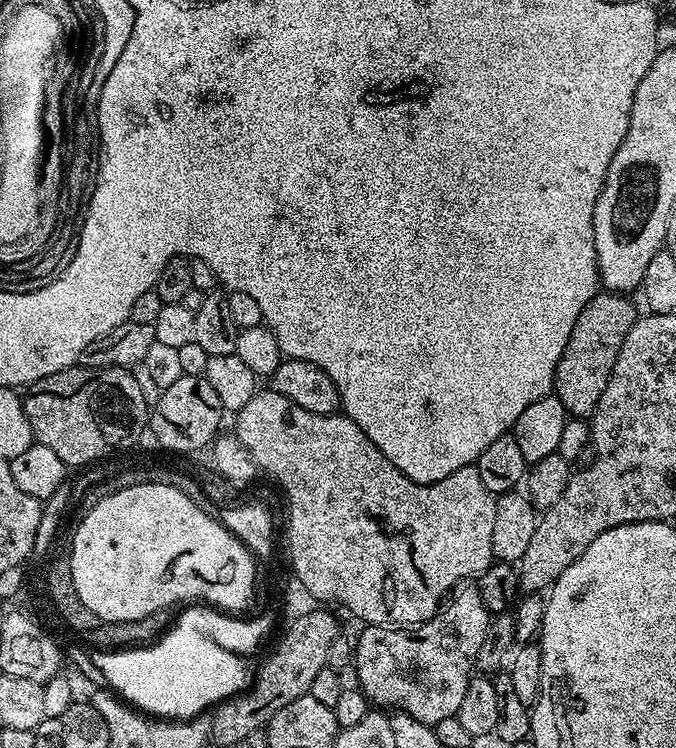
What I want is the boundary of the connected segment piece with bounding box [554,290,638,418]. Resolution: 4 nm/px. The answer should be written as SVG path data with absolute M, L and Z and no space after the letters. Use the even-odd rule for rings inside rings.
M600 290L597 291L594 298L590 298L590 302L586 302L586 306L582 306L582 314L578 314L578 318L574 322L574 330L566 342L566 350L556 367L554 394L561 400L562 406L565 407L569 417L591 417L592 411L596 408L598 398L602 398L602 390L606 390L606 382L610 382L610 374L614 370L614 362L618 362L618 354L622 350L622 342L626 338L630 326L634 326L634 322L638 319L638 311L636 312L635 306L628 299L627 295L619 292Z

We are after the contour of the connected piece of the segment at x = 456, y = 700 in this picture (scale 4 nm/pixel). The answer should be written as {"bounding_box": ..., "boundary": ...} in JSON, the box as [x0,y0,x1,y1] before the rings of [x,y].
{"bounding_box":[354,595,478,726],"boundary":[[[453,595],[450,602],[419,625],[418,630],[387,624],[361,627],[360,637],[354,640],[354,671],[355,683],[364,697],[377,709],[405,712],[423,724],[435,726],[442,718],[456,716],[478,658],[476,640],[468,644],[468,652],[460,648],[460,628],[468,628],[468,620],[464,620],[464,624],[460,624],[460,620],[464,620],[464,616],[460,616],[460,600]]]}

